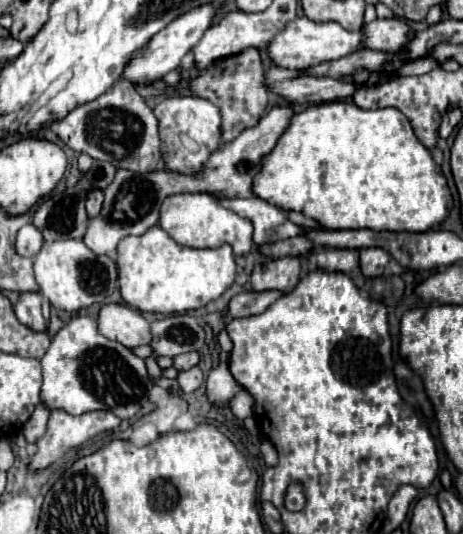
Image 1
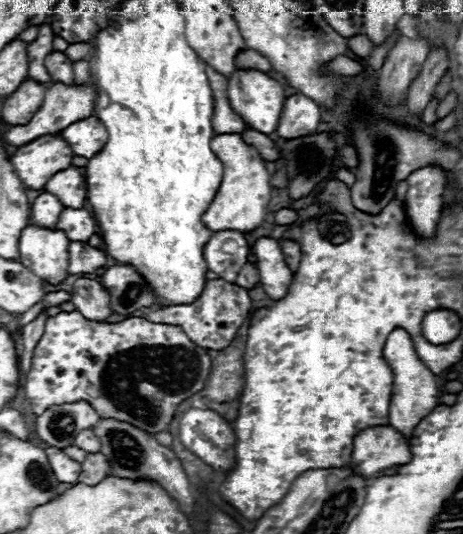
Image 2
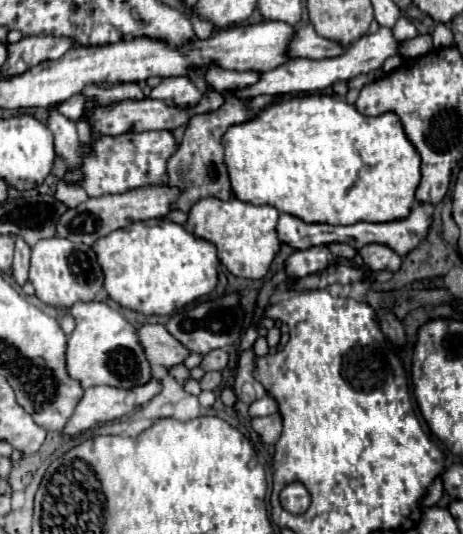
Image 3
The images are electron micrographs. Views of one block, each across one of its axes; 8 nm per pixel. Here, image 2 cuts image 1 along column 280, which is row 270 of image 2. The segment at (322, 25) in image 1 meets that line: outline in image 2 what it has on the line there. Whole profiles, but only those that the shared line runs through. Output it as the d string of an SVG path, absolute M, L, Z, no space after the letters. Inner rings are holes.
M26 226L20 236L20 258L18 262L30 268L40 280L48 284L60 284L68 278L68 244L70 240L62 230L48 230L38 226Z

